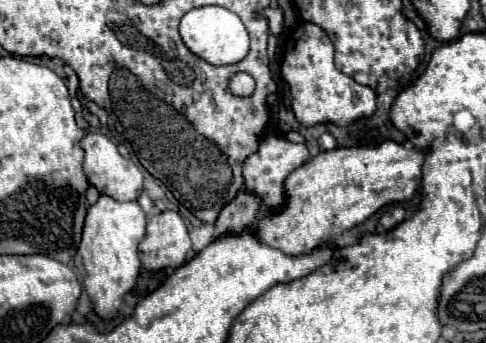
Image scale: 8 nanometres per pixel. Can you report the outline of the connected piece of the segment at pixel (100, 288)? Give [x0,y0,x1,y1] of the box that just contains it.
[74,195,146,317]

